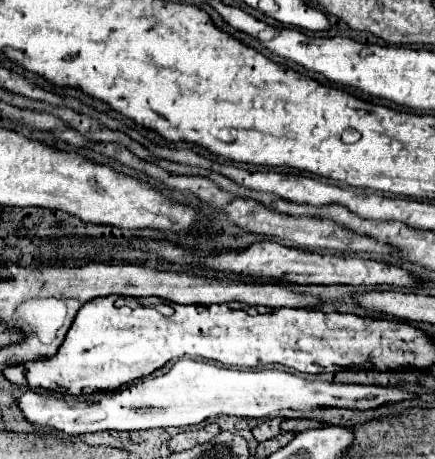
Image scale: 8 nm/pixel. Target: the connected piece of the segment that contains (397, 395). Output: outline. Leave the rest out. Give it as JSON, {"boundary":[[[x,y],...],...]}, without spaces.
{"boundary":[[[180,359],[168,373],[160,377],[146,377],[124,385],[118,393],[102,397],[98,401],[86,399],[62,399],[56,395],[42,395],[26,391],[18,403],[30,423],[40,427],[54,427],[66,435],[82,435],[92,431],[134,431],[152,427],[184,427],[198,425],[214,415],[238,415],[238,417],[266,417],[274,411],[296,409],[312,411],[318,407],[342,407],[354,411],[378,409],[382,405],[416,399],[400,387],[360,385],[360,383],[334,383],[334,381],[310,381],[288,371],[240,371],[210,365],[206,361]]]}

